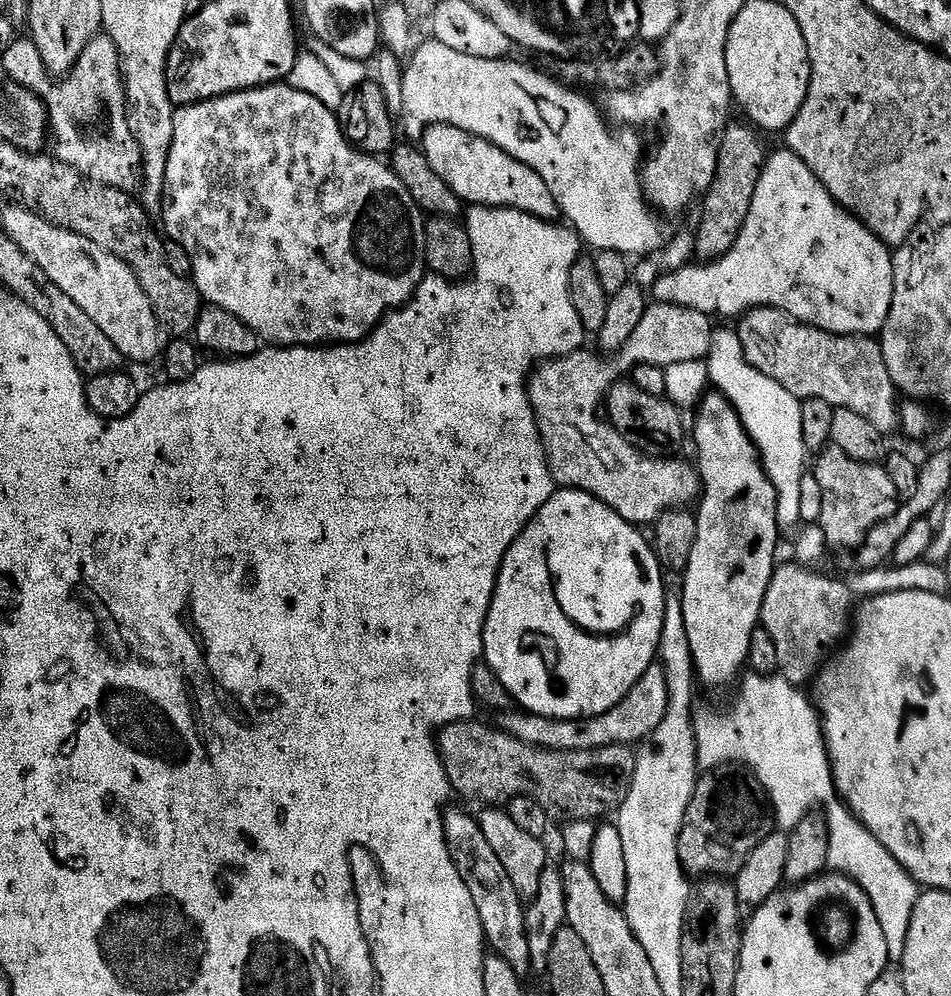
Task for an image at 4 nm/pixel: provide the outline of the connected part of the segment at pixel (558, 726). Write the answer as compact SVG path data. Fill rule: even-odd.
M657 662L649 666L646 674L634 682L630 694L618 702L606 714L590 716L582 720L559 720L549 716L539 716L523 710L509 710L499 717L499 727L506 734L518 738L535 748L545 748L551 752L577 752L578 750L602 750L606 746L640 746L650 737L667 710L667 680L664 668Z

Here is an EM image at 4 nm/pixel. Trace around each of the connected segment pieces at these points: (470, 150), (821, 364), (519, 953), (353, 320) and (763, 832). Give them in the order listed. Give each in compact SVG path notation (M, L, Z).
M433 124L424 134L422 151L430 166L434 166L434 174L438 174L438 178L442 178L465 205L513 208L549 222L561 219L560 207L554 194L550 194L550 186L546 186L530 166L518 162L518 158L480 136L452 125Z
M756 308L738 320L744 357L762 374L786 386L801 402L822 398L832 408L854 410L885 434L900 428L900 404L879 339L871 336L839 336L792 319L777 308Z
M447 809L444 814L444 833L452 861L458 867L462 880L466 882L466 890L470 890L470 898L474 898L474 906L478 906L478 918L482 918L482 930L487 947L502 957L521 977L534 968L530 958L530 942L526 938L526 901L514 890L514 882L510 882L502 862L496 851L491 849L486 834L482 833L479 821L460 810Z
M287 82L266 84L262 88L247 88L245 92L228 92L224 96L216 96L212 100L203 100L201 104L177 107L174 112L174 142L170 146L170 154L166 162L166 178L164 179L162 217L164 216L165 229L163 228L163 231L166 233L168 240L186 246L186 250L192 255L191 279L194 281L201 297L208 304L218 306L222 310L234 314L242 322L246 322L246 326L250 326L250 330L254 330L261 341L272 346L294 348L297 346L359 344L371 334L372 329L388 313L404 307L412 299L413 294L418 290L418 286L423 282L426 275L428 259L426 258L426 234L424 233L425 213L421 212L420 207L414 202L414 198L410 198L410 190L406 190L406 186L402 186L402 182L392 173L391 167L383 159L368 155L367 152L348 141L345 129L342 127L341 117L339 120L336 116L339 115L333 109L322 106L322 102L318 102L318 98L310 98L310 94L302 94L302 90L294 90Z
M734 764L705 771L697 779L678 838L678 858L689 877L735 878L758 842L776 828L772 801L749 769Z

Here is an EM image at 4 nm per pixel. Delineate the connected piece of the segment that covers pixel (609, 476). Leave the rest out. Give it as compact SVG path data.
M649 303L642 322L638 322L638 330L630 334L630 342L622 346L611 358L603 355L595 356L589 350L571 352L569 356L557 356L554 360L543 361L533 371L528 381L528 397L538 422L540 441L544 443L544 453L548 459L548 468L552 471L552 479L560 488L577 488L586 494L596 496L610 510L614 510L626 522L637 526L655 525L660 515L673 510L684 510L695 505L702 495L700 473L681 458L657 458L618 434L611 424L605 422L596 411L601 411L606 400L606 393L617 383L623 374L631 373L642 362L658 362L663 369L674 362L694 362L703 360L712 349L714 331L713 317L702 314L698 310L690 310L673 304Z

